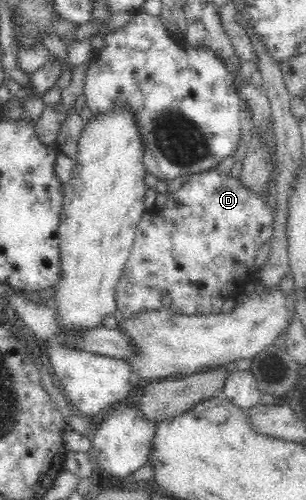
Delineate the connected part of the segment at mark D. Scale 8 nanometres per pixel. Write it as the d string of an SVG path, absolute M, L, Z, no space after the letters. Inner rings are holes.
M210 168L199 173L189 174L186 182L182 184L182 188L171 193L168 192L168 201L166 204L162 204L162 208L152 206L141 216L135 230L134 244L123 271L123 277L119 280L116 288L117 308L122 312L122 318L132 319L140 315L142 311L160 311L164 308L175 315L213 315L221 312L222 305L227 299L238 299L242 296L244 286L253 279L253 274L258 268L254 263L256 251L260 246L268 243L273 234L274 209L269 205L270 191L268 188L264 190L250 189L250 186L246 186L240 176L239 178L230 176L229 172L230 170L227 173L218 172L214 168ZM164 292L167 292L170 297L170 302L166 305L162 302Z

